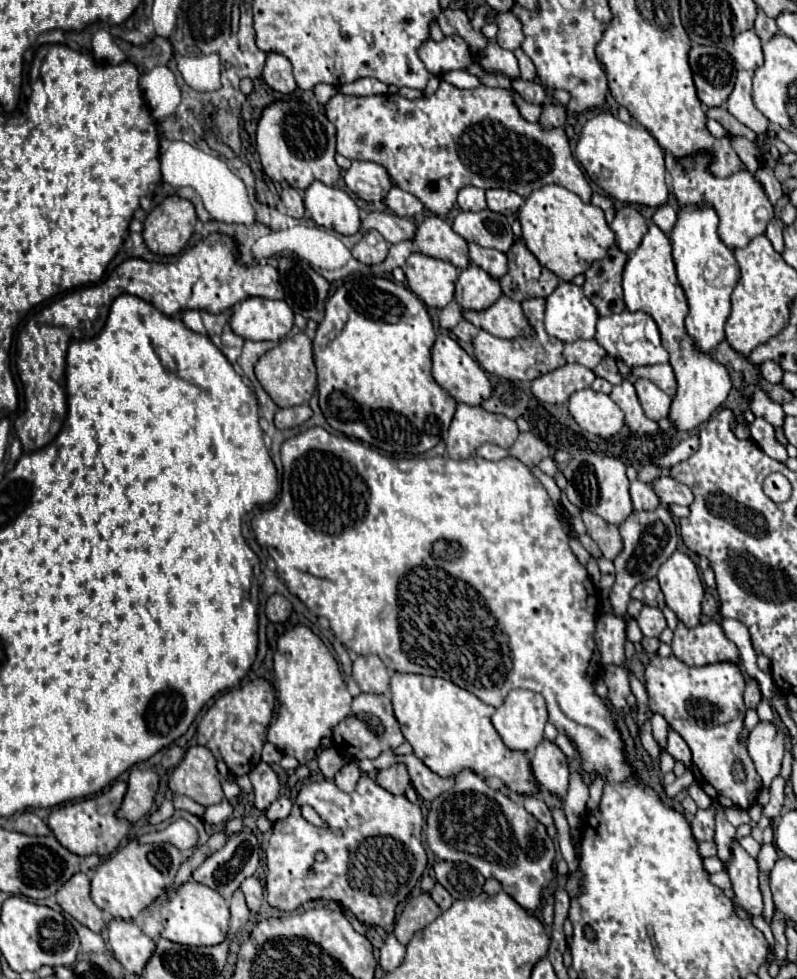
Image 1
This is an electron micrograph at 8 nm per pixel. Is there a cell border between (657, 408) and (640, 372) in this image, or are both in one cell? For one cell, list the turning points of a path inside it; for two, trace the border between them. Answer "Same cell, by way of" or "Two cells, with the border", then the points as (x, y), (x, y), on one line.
Two cells, with the border (633, 383), (636, 383), (639, 379), (650, 380), (660, 390), (663, 390), (668, 396), (672, 397)

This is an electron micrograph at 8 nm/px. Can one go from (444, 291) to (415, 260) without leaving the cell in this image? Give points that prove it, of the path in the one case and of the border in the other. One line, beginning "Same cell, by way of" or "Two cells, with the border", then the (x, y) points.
Same cell, by way of (427, 264)

